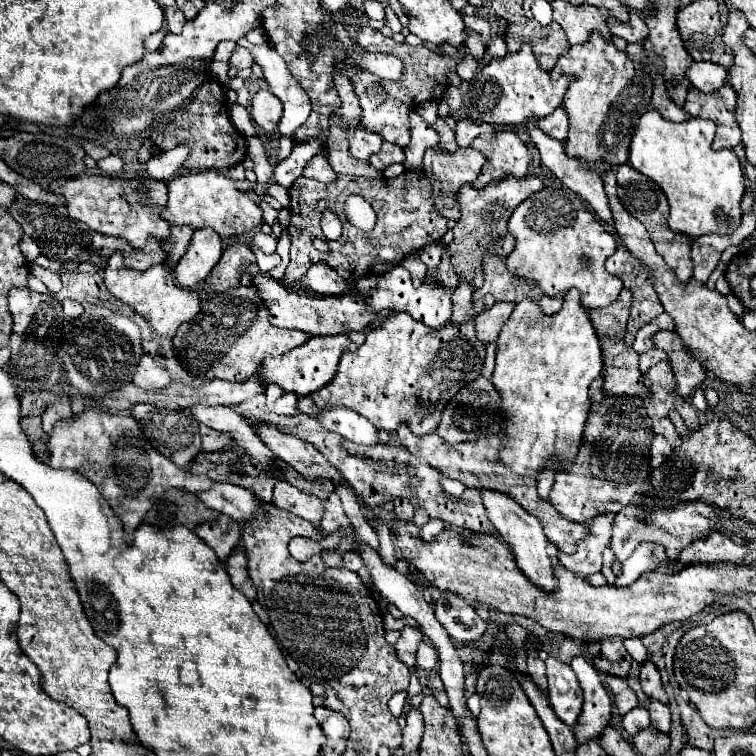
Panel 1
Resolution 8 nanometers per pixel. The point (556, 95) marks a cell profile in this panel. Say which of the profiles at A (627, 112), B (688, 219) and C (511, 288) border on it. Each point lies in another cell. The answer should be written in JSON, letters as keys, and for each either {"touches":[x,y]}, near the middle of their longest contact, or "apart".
{"A":{"touches":[567,86]},"B":"apart","C":"apart"}

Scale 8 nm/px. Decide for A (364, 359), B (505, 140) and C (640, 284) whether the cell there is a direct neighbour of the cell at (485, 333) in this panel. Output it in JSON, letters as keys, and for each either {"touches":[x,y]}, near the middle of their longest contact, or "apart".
{"A":{"touches":[475,335]},"B":"apart","C":"apart"}

